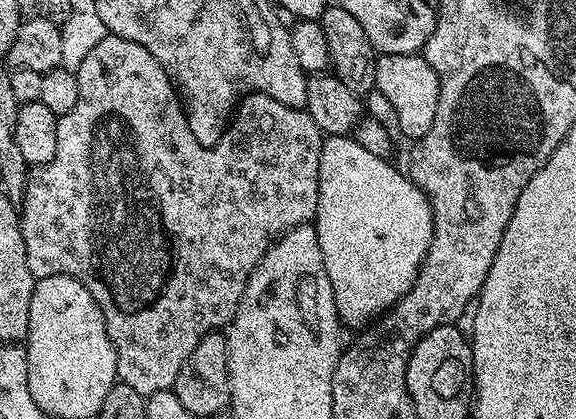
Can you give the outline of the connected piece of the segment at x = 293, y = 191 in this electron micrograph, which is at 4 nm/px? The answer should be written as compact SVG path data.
M107 35L88 53L87 59L83 59L76 75L79 100L75 107L71 107L71 111L67 111L67 115L57 118L55 159L51 159L51 163L46 165L36 166L30 172L25 180L25 196L19 202L27 267L31 267L31 275L35 279L67 275L83 283L87 291L91 291L95 303L99 303L99 311L103 311L107 335L117 352L118 382L131 387L131 391L139 391L147 399L152 393L172 389L175 375L179 375L179 367L183 367L187 355L195 351L199 339L207 333L224 330L233 320L247 279L270 245L286 229L294 229L296 225L304 225L316 218L319 155L323 134L315 119L311 119L311 115L304 109L287 107L279 103L279 99L271 99L271 95L266 93L246 93L239 102L235 120L225 130L225 136L212 147L201 145L199 139L191 135L189 120L185 118L180 96L167 71L163 71L159 59L155 59L155 55L147 51L147 47L131 39Z

